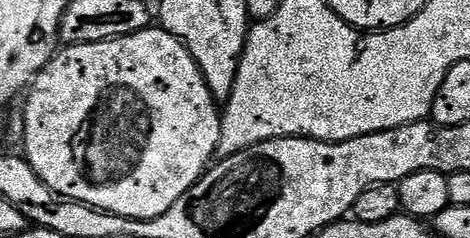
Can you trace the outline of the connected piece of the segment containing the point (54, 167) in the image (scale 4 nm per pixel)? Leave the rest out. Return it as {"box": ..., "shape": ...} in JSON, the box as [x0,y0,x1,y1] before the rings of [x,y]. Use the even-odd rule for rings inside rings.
{"box":[24,25,221,219],"shape":[[[159,25],[145,31],[123,35],[117,39],[107,39],[97,43],[74,43],[57,50],[50,62],[36,75],[24,103],[24,151],[28,164],[38,173],[40,180],[62,197],[85,203],[88,207],[110,215],[121,215],[127,219],[157,219],[164,215],[178,197],[182,197],[200,180],[213,162],[216,146],[220,143],[221,108],[210,93],[194,57],[180,40]]]}

